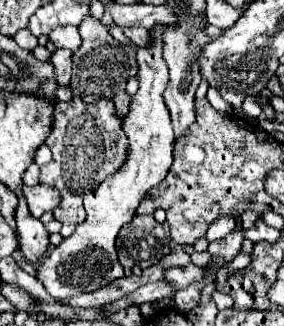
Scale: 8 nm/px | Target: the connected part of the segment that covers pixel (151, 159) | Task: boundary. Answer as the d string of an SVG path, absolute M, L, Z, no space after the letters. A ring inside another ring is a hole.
M158 24L150 30L154 44L146 50L138 50L136 56L140 66L140 88L134 94L130 112L124 116L124 132L128 136L126 164L114 176L106 178L94 192L84 196L84 208L90 216L80 226L76 226L74 234L64 238L46 258L42 258L40 266L36 268L36 278L44 284L52 298L70 298L80 292L94 292L124 276L114 246L116 234L126 222L132 220L142 196L154 188L170 170L174 132L168 108L162 98L168 84L168 68L162 60L162 28L164 26Z

